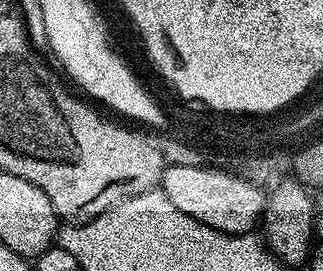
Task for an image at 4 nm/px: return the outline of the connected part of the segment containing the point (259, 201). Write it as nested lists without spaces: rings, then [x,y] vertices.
[[[169,165],[164,168],[159,187],[160,190],[164,191],[165,196],[169,198],[171,205],[175,205],[175,209],[203,221],[217,231],[225,231],[228,235],[243,235],[252,232],[254,230],[253,226],[257,223],[257,218],[259,218],[259,223],[262,216],[266,214],[265,195],[255,184],[241,179],[245,177],[240,174],[230,173],[231,175],[228,175],[227,172],[221,170],[214,169],[212,166],[186,167]]]

